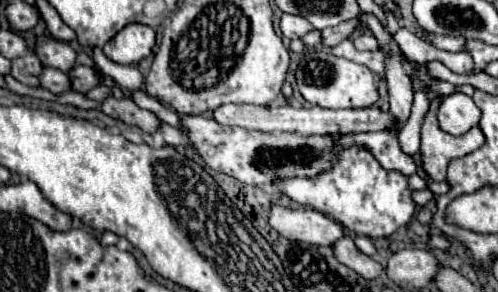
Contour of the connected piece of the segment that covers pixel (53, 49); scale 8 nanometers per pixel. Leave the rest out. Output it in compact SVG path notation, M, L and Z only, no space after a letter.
M39 38L35 52L41 58L43 66L51 66L63 72L69 72L75 66L75 58L77 58L75 50L69 44L55 42L53 38Z

